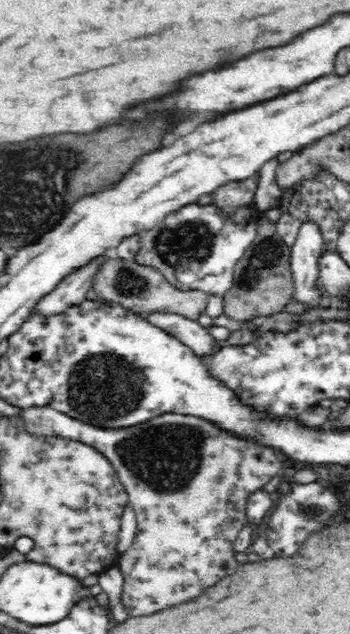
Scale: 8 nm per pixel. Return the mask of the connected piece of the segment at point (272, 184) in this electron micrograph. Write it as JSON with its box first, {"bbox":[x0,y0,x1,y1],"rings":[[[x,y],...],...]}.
{"bbox":[254,158,283,212],"rings":[[[276,158],[270,159],[264,163],[256,177],[257,190],[255,191],[254,203],[259,212],[267,212],[274,208],[278,208],[282,201],[283,188],[277,183],[277,166],[280,163]]]}

